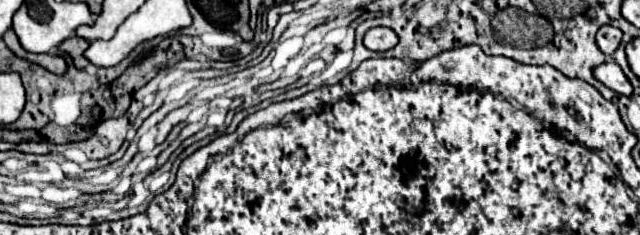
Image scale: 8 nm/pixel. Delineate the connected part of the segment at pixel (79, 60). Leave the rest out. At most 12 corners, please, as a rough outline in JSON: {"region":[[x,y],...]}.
{"region":[[72,36],[58,48],[68,52],[78,68],[84,68],[88,42]]}

